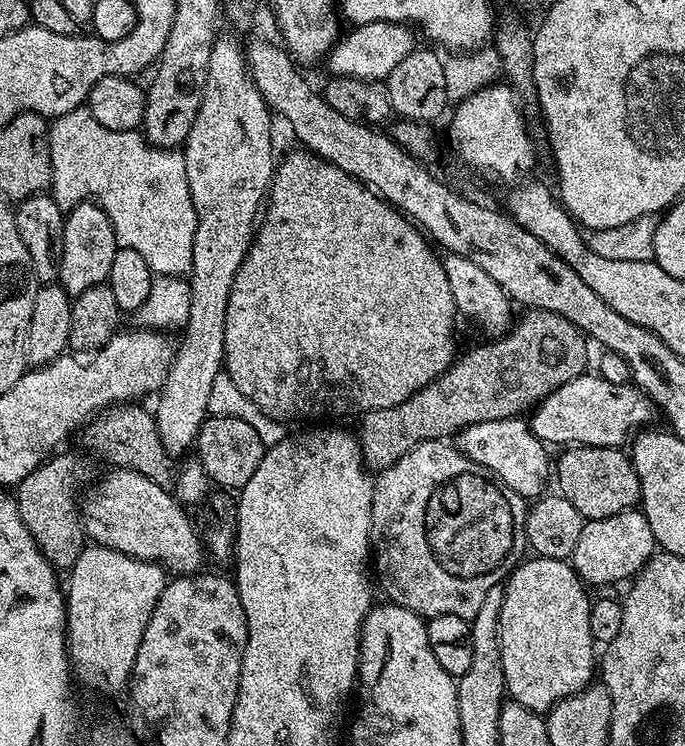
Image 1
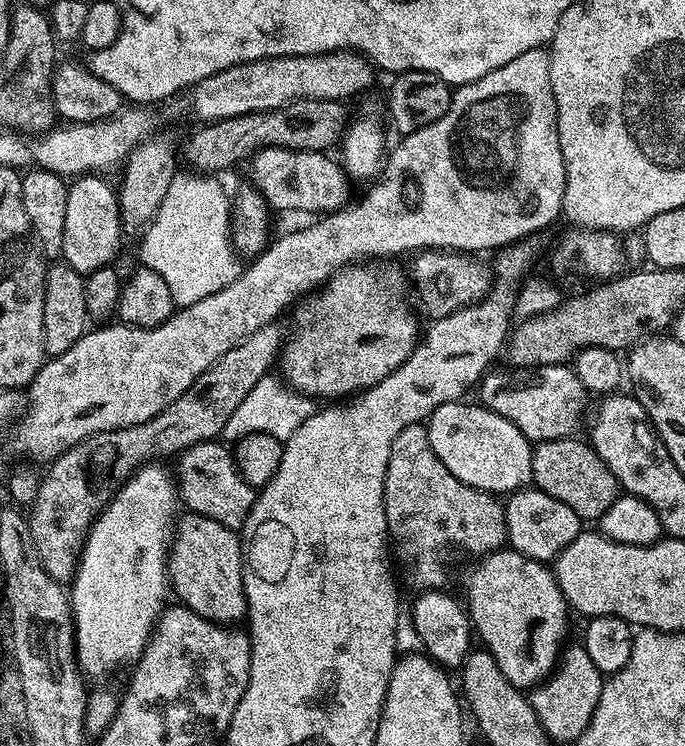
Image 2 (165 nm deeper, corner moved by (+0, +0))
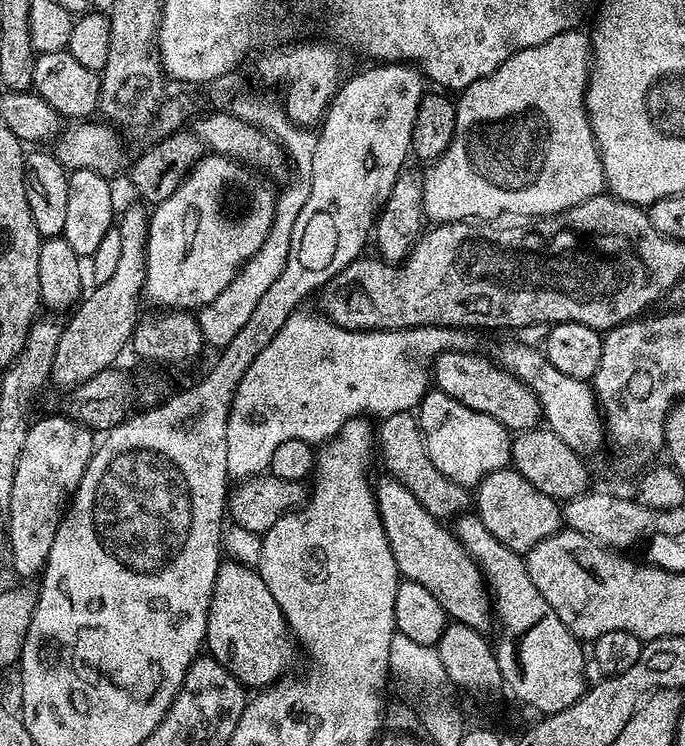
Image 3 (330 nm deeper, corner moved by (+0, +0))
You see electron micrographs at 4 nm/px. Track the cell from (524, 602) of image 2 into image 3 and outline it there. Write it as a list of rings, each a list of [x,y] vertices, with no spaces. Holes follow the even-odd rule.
[[[384,478],[381,484],[375,485],[376,505],[382,526],[386,530],[386,542],[390,542],[390,550],[394,554],[394,562],[398,566],[401,577],[410,582],[418,582],[418,586],[423,586],[425,590],[430,590],[438,602],[442,602],[444,611],[455,623],[465,624],[474,630],[482,633],[489,631],[488,627],[494,624],[494,609],[492,597],[488,591],[488,585],[484,583],[484,576],[480,572],[480,567],[470,558],[470,554],[462,547],[459,540],[451,531],[444,529],[445,525],[429,512],[402,486],[402,482],[391,478]]]

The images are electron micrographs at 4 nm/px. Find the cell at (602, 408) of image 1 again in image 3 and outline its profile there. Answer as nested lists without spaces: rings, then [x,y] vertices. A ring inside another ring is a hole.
[[[444,352],[436,357],[430,369],[435,387],[462,402],[462,406],[478,410],[478,414],[490,414],[490,418],[498,418],[498,422],[502,422],[502,426],[506,426],[513,434],[537,427],[541,423],[542,413],[532,390],[501,368],[495,359],[487,360],[484,356],[476,355],[472,352]]]

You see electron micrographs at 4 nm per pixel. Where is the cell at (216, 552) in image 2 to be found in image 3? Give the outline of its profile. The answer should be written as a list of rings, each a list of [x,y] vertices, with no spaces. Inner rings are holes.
[[[231,558],[221,563],[208,607],[206,648],[212,651],[211,659],[226,666],[248,690],[263,690],[287,673],[284,671],[291,666],[298,644],[278,602],[274,602],[274,594],[255,567]]]

